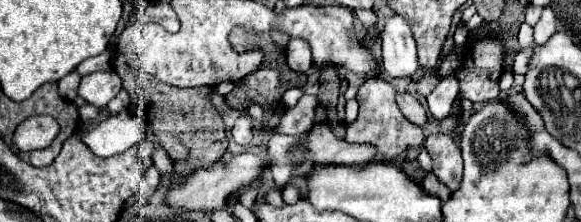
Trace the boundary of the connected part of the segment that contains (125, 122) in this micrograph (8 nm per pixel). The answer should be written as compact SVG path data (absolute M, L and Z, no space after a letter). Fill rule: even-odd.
M121 111L109 117L105 123L91 127L85 135L85 141L97 157L113 157L143 141L147 125L145 116Z

